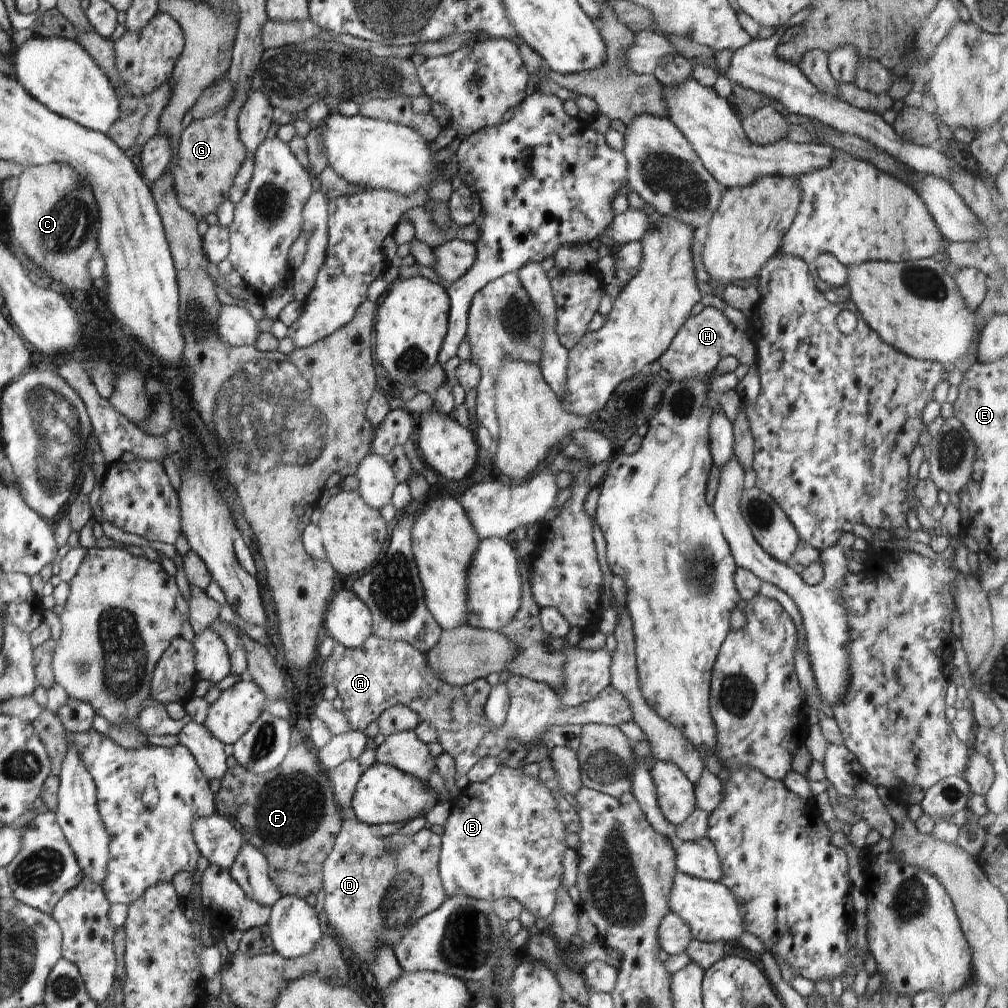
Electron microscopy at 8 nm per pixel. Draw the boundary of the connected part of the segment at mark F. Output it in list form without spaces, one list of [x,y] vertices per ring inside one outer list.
[[[292,727],[292,738],[290,743],[290,748],[288,754],[284,757],[284,760],[274,769],[270,770],[263,775],[257,775],[251,773],[249,770],[242,768],[240,765],[234,766],[234,768],[229,768],[226,771],[226,774],[221,778],[221,785],[219,787],[219,791],[215,795],[215,807],[216,814],[224,813],[228,819],[236,820],[238,824],[240,824],[240,828],[242,828],[241,833],[243,834],[244,840],[246,843],[254,845],[254,848],[262,851],[262,854],[266,857],[266,860],[269,864],[269,875],[270,878],[275,882],[275,885],[278,887],[278,890],[281,894],[284,895],[294,895],[298,898],[304,899],[311,892],[315,894],[323,888],[323,862],[326,860],[328,854],[332,850],[332,847],[335,843],[335,838],[337,834],[341,831],[343,815],[340,816],[338,814],[338,810],[340,810],[334,793],[333,786],[329,780],[328,773],[320,766],[319,760],[317,759],[308,748],[306,748],[306,744],[304,744],[304,738],[300,736],[300,732],[296,728]]]

